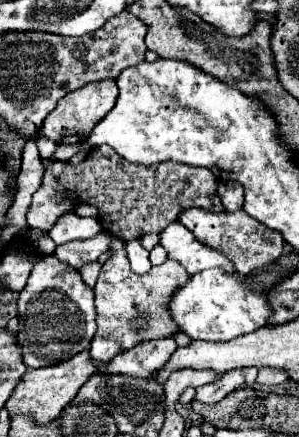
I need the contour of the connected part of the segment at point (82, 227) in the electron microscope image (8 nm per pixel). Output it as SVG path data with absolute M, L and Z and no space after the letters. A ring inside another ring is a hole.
M62 214L54 228L50 230L50 238L56 244L66 244L72 240L86 240L100 234L100 222L96 218L82 218L78 214Z

